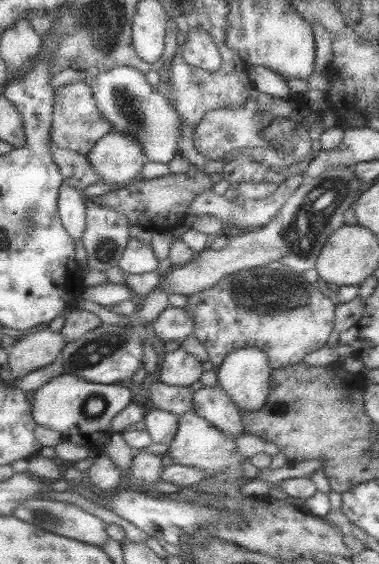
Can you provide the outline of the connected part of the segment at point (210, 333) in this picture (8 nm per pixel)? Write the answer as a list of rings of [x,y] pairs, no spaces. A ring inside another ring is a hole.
[[[261,266],[235,271],[219,279],[213,287],[195,291],[187,296],[187,304],[183,309],[192,318],[191,336],[201,342],[213,366],[219,367],[225,355],[235,349],[257,347],[265,353],[268,365],[273,370],[300,363],[307,353],[326,345],[333,331],[335,306],[333,299],[329,299],[315,284],[304,281],[302,273],[296,274],[295,271],[289,271],[284,266],[279,267],[278,270]]]

